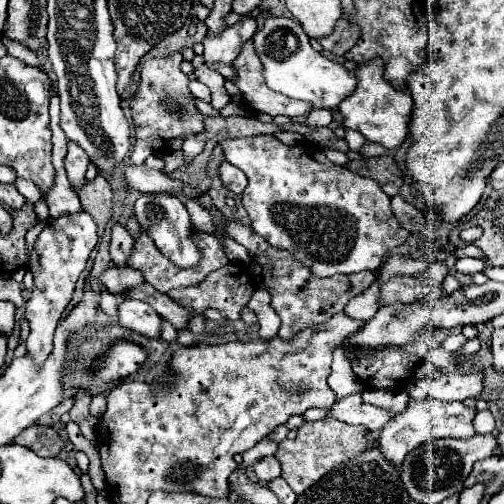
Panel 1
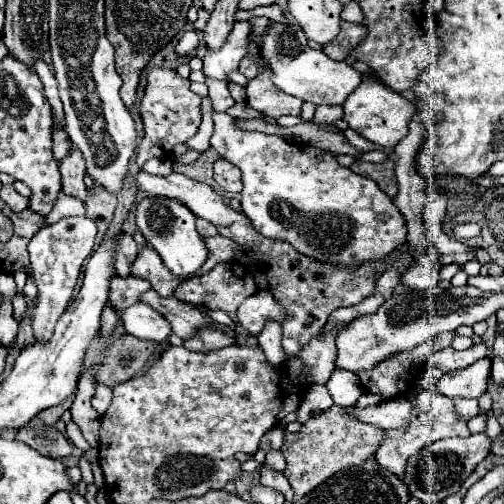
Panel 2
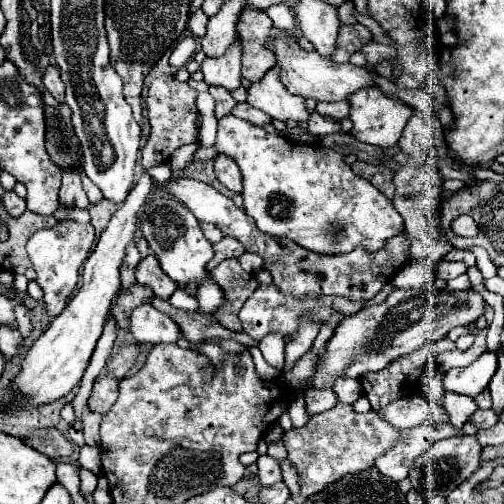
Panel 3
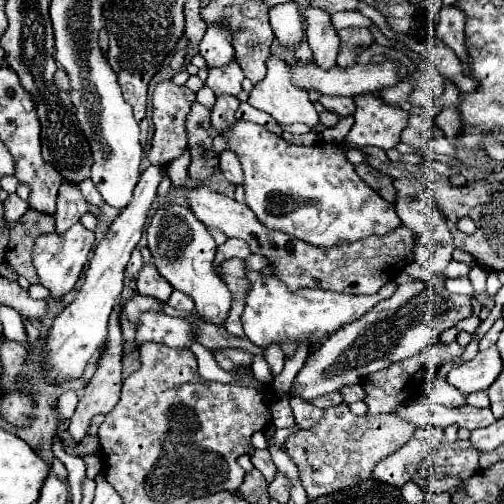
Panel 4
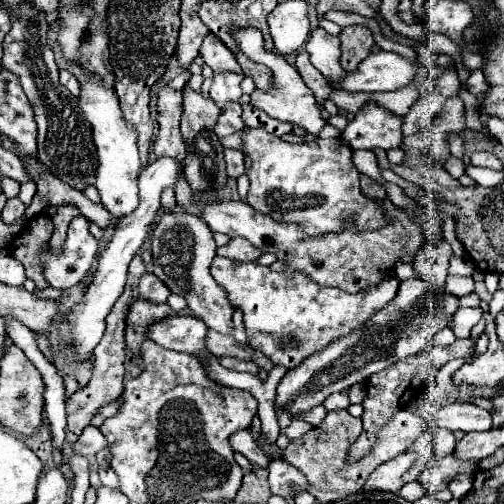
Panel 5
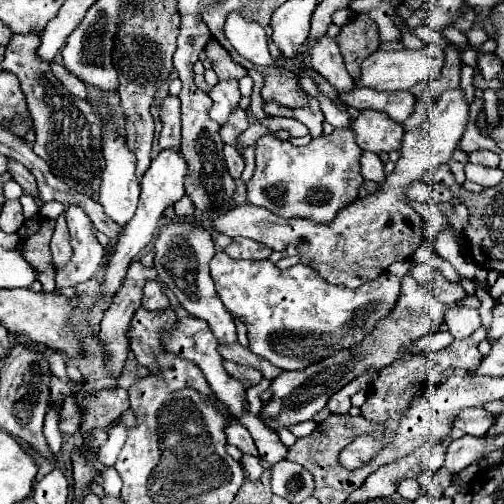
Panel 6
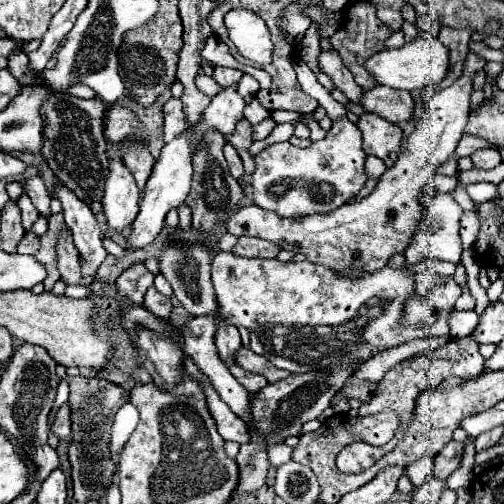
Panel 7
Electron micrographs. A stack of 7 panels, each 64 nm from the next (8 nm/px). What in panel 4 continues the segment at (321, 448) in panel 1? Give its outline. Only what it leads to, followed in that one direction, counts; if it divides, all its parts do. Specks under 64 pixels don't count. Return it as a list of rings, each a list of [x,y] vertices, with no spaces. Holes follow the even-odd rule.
[[[338,404],[324,410],[322,418],[308,430],[300,430],[286,440],[286,452],[296,462],[300,470],[302,486],[308,498],[324,496],[340,488],[348,488],[358,478],[366,480],[372,476],[374,466],[384,458],[404,446],[412,436],[414,428],[404,424],[398,416],[390,414],[366,414],[354,416],[348,404]]]

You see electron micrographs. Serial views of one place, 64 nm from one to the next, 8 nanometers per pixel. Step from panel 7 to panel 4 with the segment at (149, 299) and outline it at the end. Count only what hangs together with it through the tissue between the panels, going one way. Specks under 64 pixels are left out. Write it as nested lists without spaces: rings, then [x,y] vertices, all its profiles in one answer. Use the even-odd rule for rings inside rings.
[[[144,264],[140,274],[138,274],[138,292],[140,294],[150,294],[154,298],[158,298],[160,302],[168,302],[170,294],[172,294],[172,284],[168,284],[168,280],[164,280],[164,276],[160,276],[160,272],[156,270],[154,264]]]

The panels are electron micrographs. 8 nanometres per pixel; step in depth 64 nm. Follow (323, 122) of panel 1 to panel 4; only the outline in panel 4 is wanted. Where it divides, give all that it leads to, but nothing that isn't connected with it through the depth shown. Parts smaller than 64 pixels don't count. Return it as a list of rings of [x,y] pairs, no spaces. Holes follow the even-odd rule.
[[[322,96],[319,102],[324,106],[324,110],[334,112],[338,116],[350,116],[354,112],[354,98],[344,98],[344,96]]]

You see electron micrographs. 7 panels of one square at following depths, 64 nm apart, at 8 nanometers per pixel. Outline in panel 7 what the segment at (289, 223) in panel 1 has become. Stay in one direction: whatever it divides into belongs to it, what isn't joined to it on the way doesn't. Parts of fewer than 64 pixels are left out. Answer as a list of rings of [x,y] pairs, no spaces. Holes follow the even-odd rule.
[[[348,118],[334,122],[326,138],[312,142],[308,148],[296,148],[290,142],[270,144],[254,158],[256,170],[250,178],[254,204],[272,210],[278,216],[332,212],[354,198],[368,180],[364,158],[362,135]]]

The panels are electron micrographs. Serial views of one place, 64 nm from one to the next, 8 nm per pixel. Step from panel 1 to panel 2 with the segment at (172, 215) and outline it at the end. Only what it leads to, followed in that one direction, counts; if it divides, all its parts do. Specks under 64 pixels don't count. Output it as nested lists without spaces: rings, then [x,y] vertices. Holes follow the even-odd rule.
[[[144,196],[140,204],[136,204],[136,226],[144,234],[148,246],[160,254],[164,264],[172,268],[176,276],[190,276],[206,262],[208,250],[204,248],[204,242],[196,232],[194,216],[178,200],[168,200],[162,196]]]

